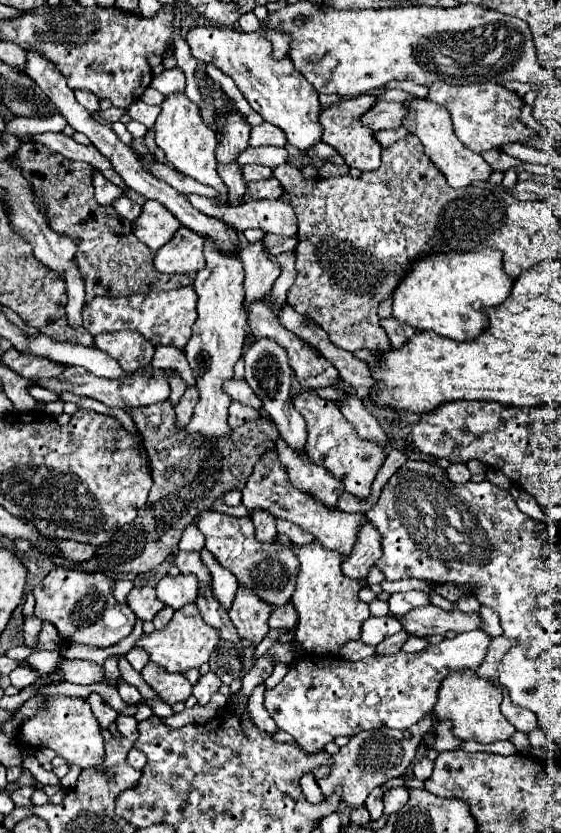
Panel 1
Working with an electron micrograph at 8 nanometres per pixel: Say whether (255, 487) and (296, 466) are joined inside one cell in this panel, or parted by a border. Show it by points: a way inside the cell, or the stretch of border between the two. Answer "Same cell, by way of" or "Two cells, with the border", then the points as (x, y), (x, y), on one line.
Two cells, with the border (275, 448), (276, 454), (278, 454), (281, 463), (286, 467), (289, 479), (295, 487), (319, 499), (320, 502), (329, 507), (338, 506)

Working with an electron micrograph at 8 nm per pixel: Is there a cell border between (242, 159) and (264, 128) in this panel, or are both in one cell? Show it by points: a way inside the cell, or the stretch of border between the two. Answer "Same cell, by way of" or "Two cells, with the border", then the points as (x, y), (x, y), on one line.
Two cells, with the border (248, 146), (254, 148), (259, 148), (262, 146), (275, 146), (285, 148)

